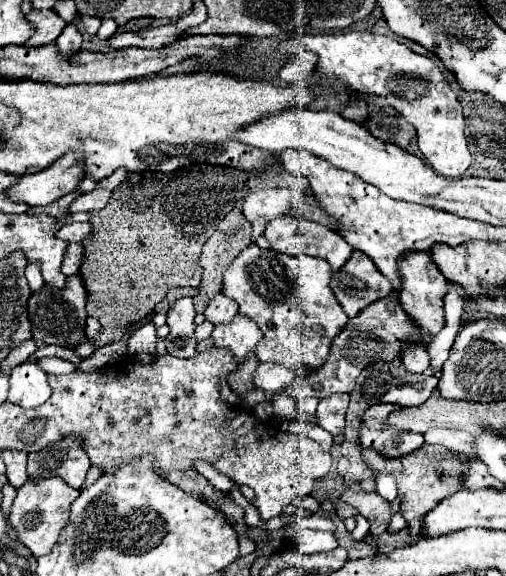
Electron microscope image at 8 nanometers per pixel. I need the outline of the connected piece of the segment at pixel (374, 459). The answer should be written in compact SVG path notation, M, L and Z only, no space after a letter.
M417 449L411 455L405 455L399 459L385 459L375 451L363 451L363 459L365 459L365 463L371 465L371 469L387 469L387 471L397 473L399 495L403 497L401 511L409 523L407 529L409 529L411 537L417 537L417 529L421 529L421 515L425 515L439 499L445 499L459 489L459 479L463 477L463 469L465 469L459 463L459 457L431 461L431 459L423 457L423 449Z

